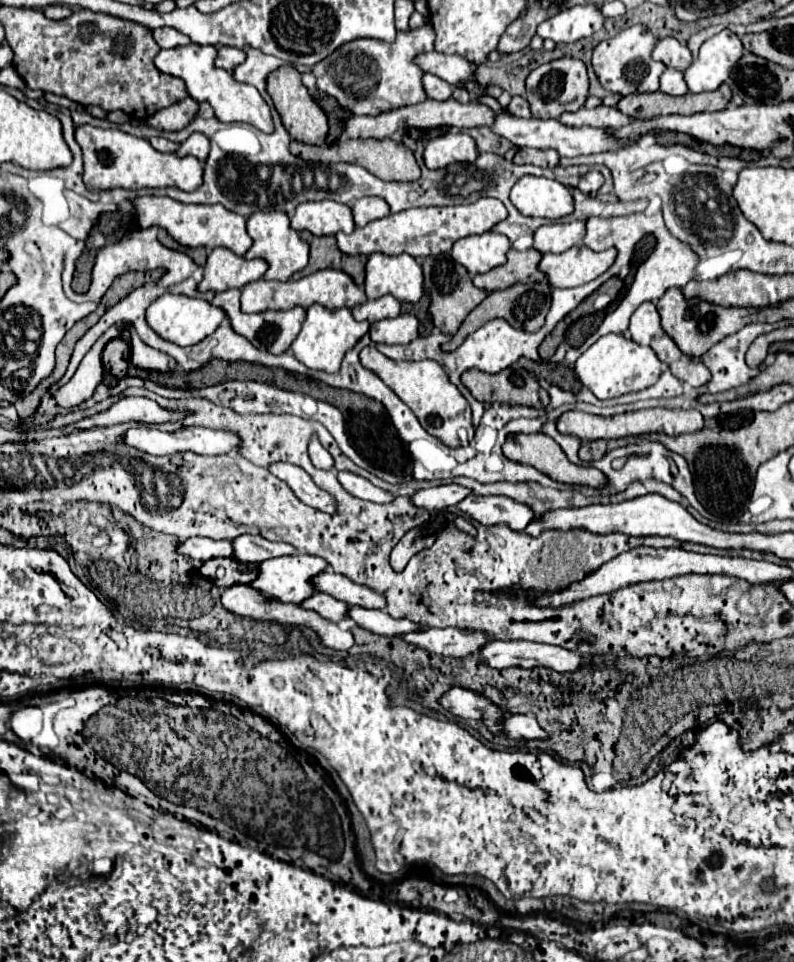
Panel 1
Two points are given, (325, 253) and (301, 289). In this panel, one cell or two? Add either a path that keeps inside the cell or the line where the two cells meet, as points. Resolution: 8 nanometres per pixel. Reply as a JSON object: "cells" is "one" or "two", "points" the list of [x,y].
{"cells":"two","points":[[292,279],[300,280],[303,276],[314,274],[317,270],[334,268],[335,270],[346,272],[353,278],[355,284],[364,287]]}

